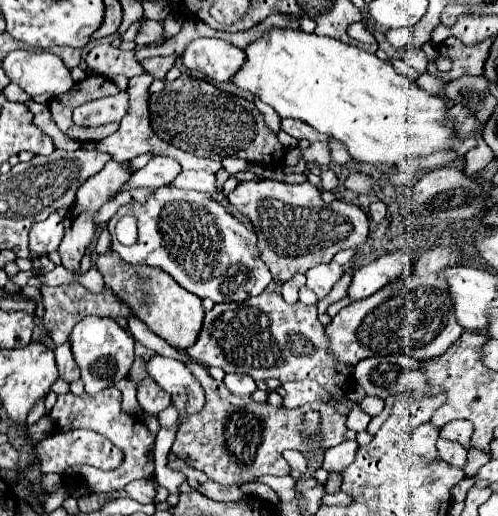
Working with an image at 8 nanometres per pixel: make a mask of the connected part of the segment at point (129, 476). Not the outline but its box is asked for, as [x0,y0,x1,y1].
[50,388,154,492]

